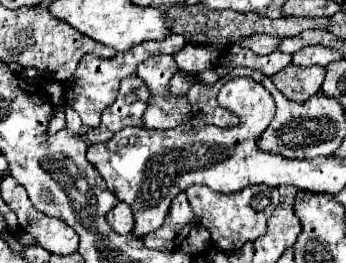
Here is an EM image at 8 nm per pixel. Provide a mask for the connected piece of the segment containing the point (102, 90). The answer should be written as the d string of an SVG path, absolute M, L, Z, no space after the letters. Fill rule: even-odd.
M171 34L171 36L167 36L165 40L147 41L143 42L143 44L139 44L137 48L127 50L127 52L117 52L113 58L99 58L99 56L87 54L87 56L81 58L81 62L79 62L77 70L73 72L73 76L65 82L65 102L67 102L73 110L79 112L79 116L81 116L81 120L83 120L85 126L95 128L95 126L99 124L101 112L115 102L117 92L119 92L119 82L121 82L125 76L135 74L137 64L141 64L141 62L143 62L145 58L149 58L149 56L159 54L173 56L173 54L177 54L179 50L183 50L185 44L187 44L187 42L183 40L183 36Z

